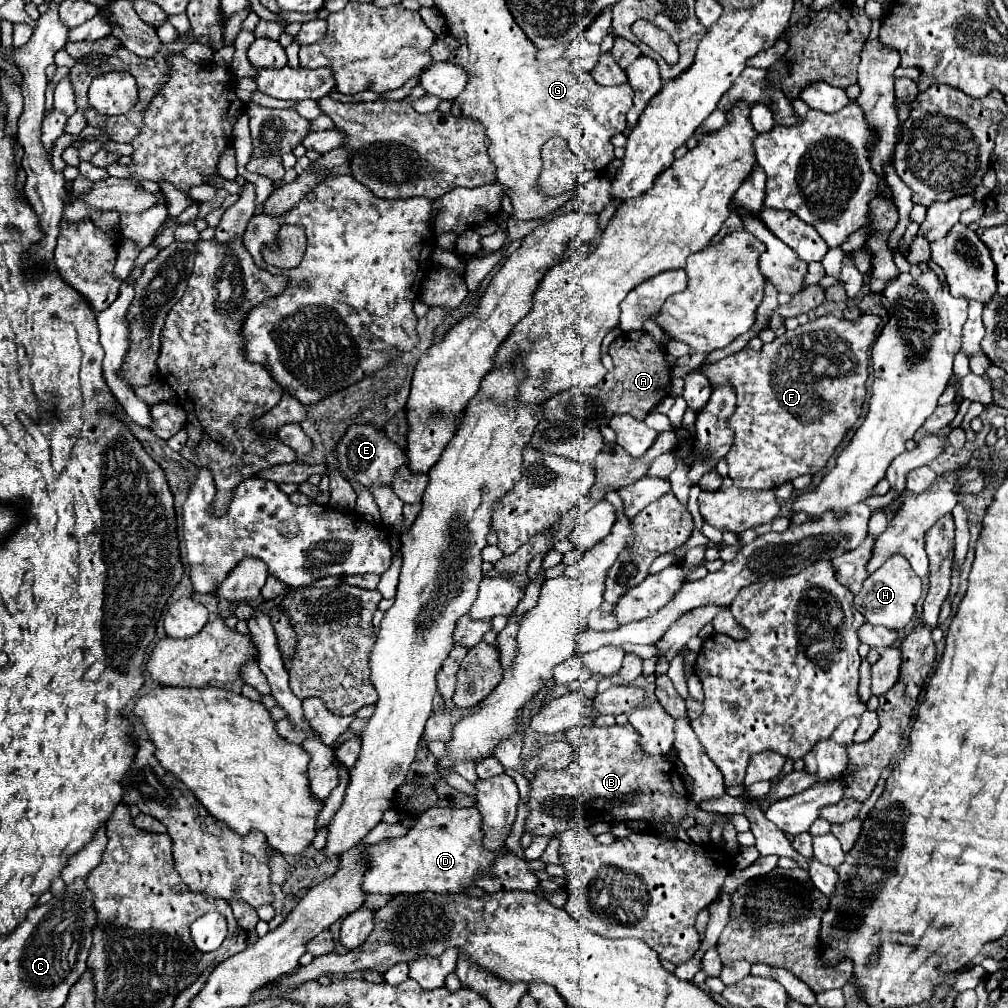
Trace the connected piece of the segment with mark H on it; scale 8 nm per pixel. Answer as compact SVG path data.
M893 555L887 559L861 587L861 591L855 595L855 607L865 617L867 623L883 625L893 631L901 631L907 627L915 615L915 605L921 597L921 579L915 575L911 565L905 557Z

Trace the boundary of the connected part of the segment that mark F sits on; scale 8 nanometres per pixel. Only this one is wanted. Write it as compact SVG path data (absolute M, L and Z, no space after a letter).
M823 315L805 325L797 325L793 331L787 331L781 337L775 337L775 341L765 343L761 351L745 347L739 353L703 369L705 377L709 377L715 385L731 383L737 393L737 409L729 419L735 441L725 457L729 477L733 479L735 487L775 489L799 475L815 475L827 467L831 455L863 413L867 393L865 383L869 375L869 349L875 343L877 327L877 315L861 315L855 321Z

